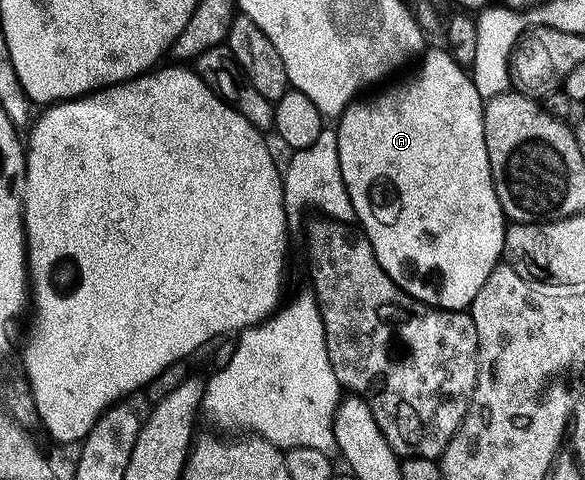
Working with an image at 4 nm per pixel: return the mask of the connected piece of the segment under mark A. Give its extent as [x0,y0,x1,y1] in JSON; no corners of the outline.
[337,47,507,312]

